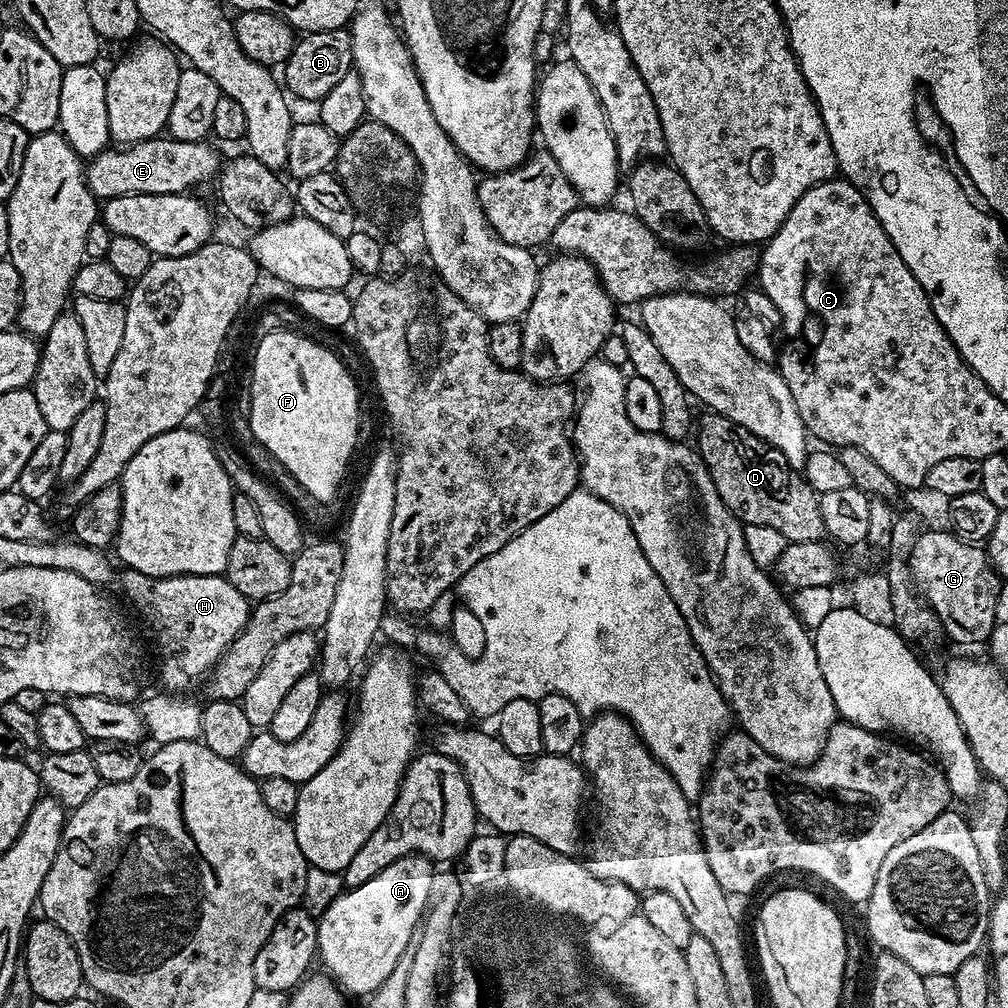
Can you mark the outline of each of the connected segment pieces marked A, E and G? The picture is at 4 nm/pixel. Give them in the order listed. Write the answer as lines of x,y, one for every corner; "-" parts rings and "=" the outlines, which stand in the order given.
403,856
390,862
386,870
374,874
370,882
362,882
362,886
344,890
326,906
325,912
316,920
316,951
319,963
324,963
323,971
336,981
336,987
341,992
349,997
368,998
383,986
386,978
390,978
394,966
398,966
398,958
402,958
402,954
409,951
422,923
422,917
429,907
434,891
432,868
433,861
427,856
=
161,134
155,136
152,140
143,140
137,144
130,144
127,146
109,146
100,152
98,155
91,157
86,164
86,183
88,188
92,191
93,196
96,197
97,201
103,202
110,198
118,198
119,196
129,196
130,194
174,194
175,196
187,193
189,190
196,190
199,184
204,184
208,179
215,177
219,173
222,167
222,159
215,152
214,149
208,145
208,142
204,140
174,140
169,138
167,135
=
921,531
908,559
912,582
917,592
938,614
944,635
956,644
980,644
987,641
994,626
994,606
998,606
1001,579
988,561
987,551
979,544
962,542
951,532

